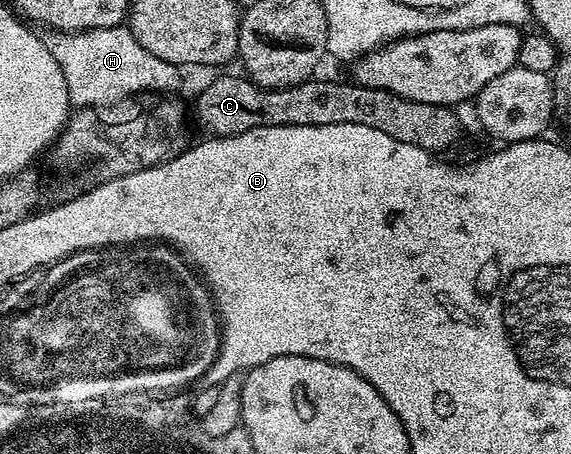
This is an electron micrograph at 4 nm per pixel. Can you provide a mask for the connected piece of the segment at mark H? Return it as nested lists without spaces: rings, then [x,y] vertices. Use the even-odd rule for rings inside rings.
[[[125,25],[109,26],[99,30],[77,32],[50,32],[44,41],[48,52],[60,64],[64,72],[64,84],[70,93],[70,101],[78,108],[110,106],[121,98],[142,94],[145,90],[170,92],[180,74],[179,67],[152,56],[130,35]]]

